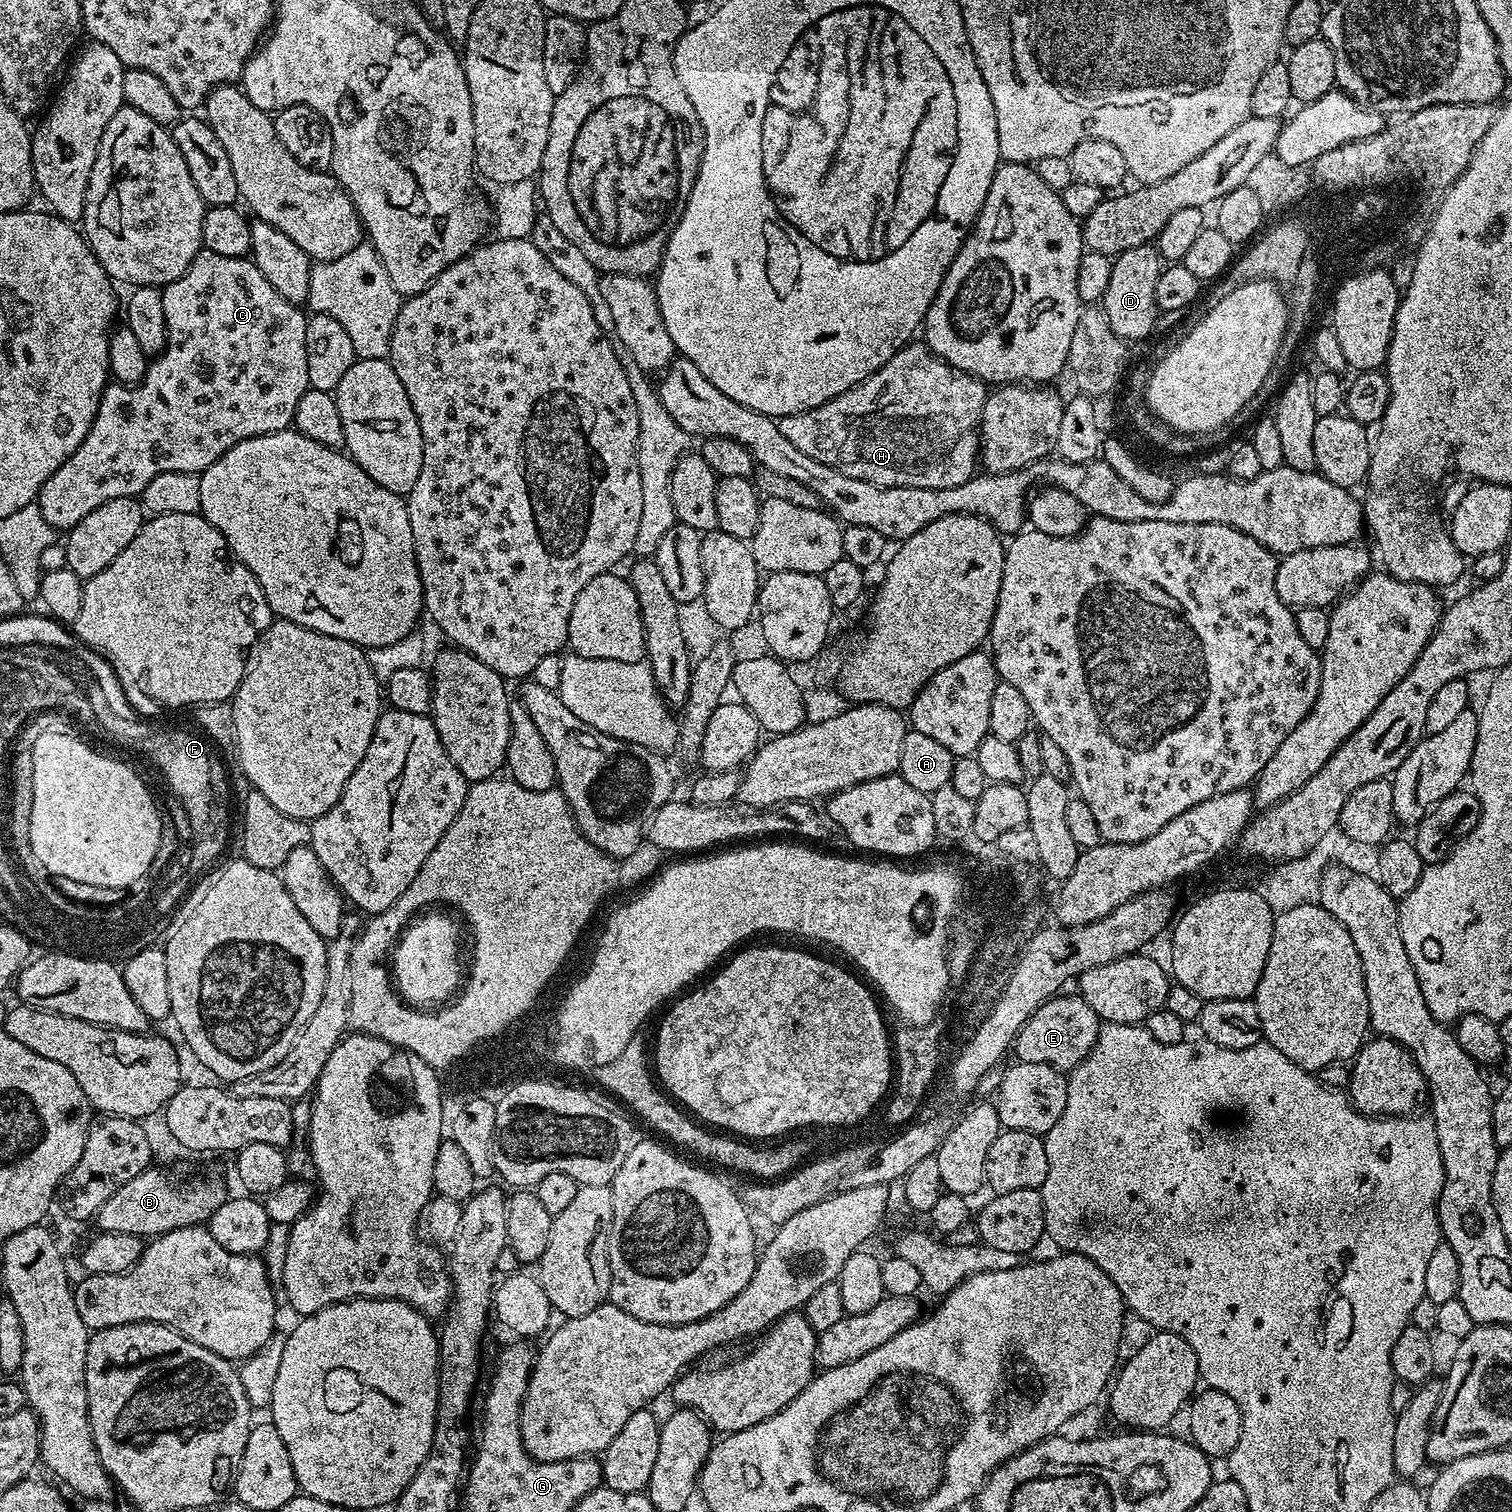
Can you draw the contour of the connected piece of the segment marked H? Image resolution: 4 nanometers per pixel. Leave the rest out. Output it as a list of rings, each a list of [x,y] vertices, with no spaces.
[[[909,342],[890,362],[870,374],[870,378],[858,382],[858,386],[817,408],[781,416],[778,423],[782,434],[786,434],[786,439],[798,446],[802,454],[810,454],[810,458],[818,458],[818,462],[826,462],[826,466],[834,466],[834,470],[842,470],[842,474],[850,474],[850,478],[862,478],[883,488],[949,488],[962,486],[962,482],[972,479],[977,471],[980,455],[977,432],[989,391],[989,385],[983,380],[939,360],[927,344]]]

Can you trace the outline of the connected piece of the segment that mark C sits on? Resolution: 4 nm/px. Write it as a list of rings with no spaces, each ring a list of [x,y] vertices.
[[[204,248],[199,252],[194,258],[194,262],[190,262],[190,270],[186,270],[186,274],[182,274],[182,278],[178,278],[178,282],[165,284],[162,291],[164,293],[162,310],[166,316],[166,334],[168,335],[164,351],[149,363],[140,383],[131,385],[131,387],[126,384],[109,383],[98,402],[98,414],[94,418],[92,429],[88,431],[86,438],[82,438],[82,446],[78,446],[78,450],[74,450],[74,454],[70,454],[70,458],[66,458],[66,462],[62,462],[62,466],[58,466],[58,470],[54,470],[54,474],[50,474],[50,478],[46,478],[46,482],[42,486],[38,497],[42,518],[46,518],[46,522],[50,522],[50,526],[54,529],[72,528],[78,522],[82,522],[82,518],[86,518],[86,514],[90,514],[90,510],[102,506],[102,502],[110,502],[110,498],[139,497],[146,485],[154,478],[158,478],[158,474],[205,472],[211,464],[218,462],[218,458],[222,458],[222,454],[226,454],[226,450],[230,450],[230,446],[238,446],[238,442],[242,442],[246,438],[283,432],[293,427],[292,419],[296,413],[298,402],[302,398],[302,394],[306,394],[309,389],[306,374],[306,322],[308,316],[300,313],[301,309],[297,305],[286,302],[286,298],[282,298],[282,294],[278,294],[278,290],[274,290],[274,286],[270,286],[270,282],[266,282],[262,270],[258,270],[258,266],[252,259],[243,256],[214,254],[214,250],[209,248]]]

